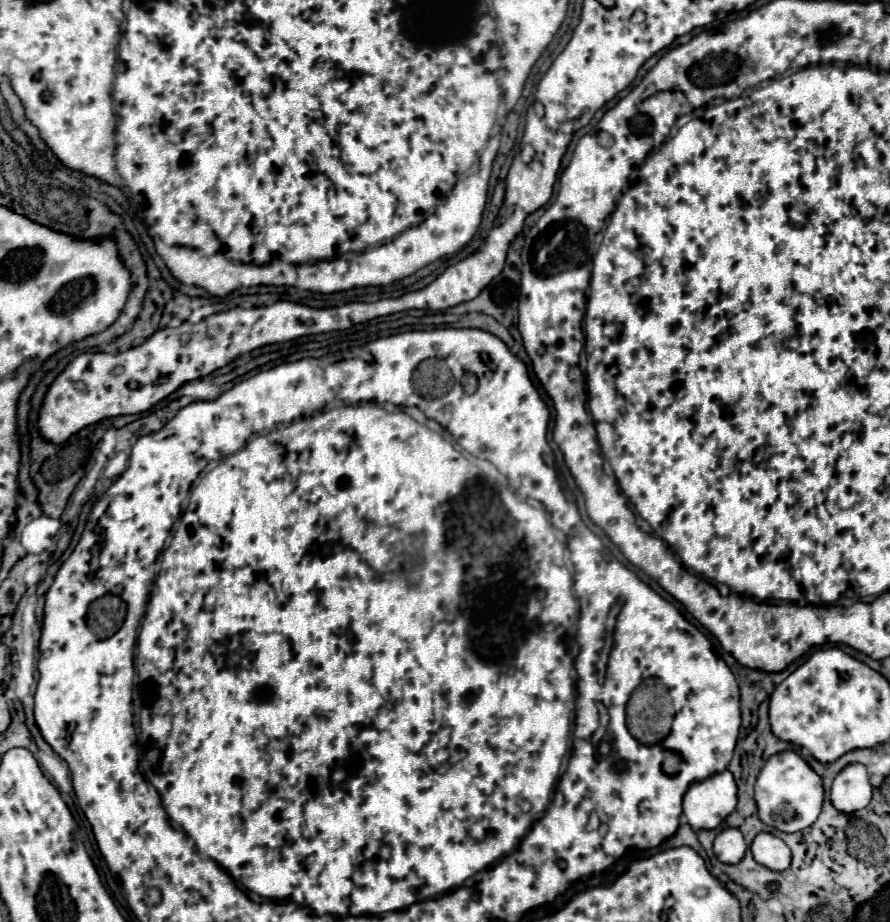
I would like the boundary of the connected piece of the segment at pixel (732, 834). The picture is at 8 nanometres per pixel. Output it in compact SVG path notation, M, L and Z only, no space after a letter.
M724 828L724 830L720 830L720 834L714 840L714 854L724 864L740 862L746 848L748 846L746 846L744 836L738 828Z

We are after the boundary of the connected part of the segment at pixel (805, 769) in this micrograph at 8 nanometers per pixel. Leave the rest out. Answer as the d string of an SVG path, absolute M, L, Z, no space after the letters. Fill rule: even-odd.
M784 750L780 754L774 754L766 762L754 786L754 798L758 802L758 816L764 824L782 832L798 832L812 826L820 816L824 802L824 786L822 778L810 768L808 762L802 760L798 752Z

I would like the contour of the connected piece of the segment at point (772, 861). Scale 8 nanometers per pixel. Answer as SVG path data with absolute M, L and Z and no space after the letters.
M770 832L756 834L750 850L754 860L770 870L786 870L790 866L790 848Z

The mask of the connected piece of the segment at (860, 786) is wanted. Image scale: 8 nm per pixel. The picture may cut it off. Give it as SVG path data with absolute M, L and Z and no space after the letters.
M848 764L842 768L832 784L830 800L832 804L846 814L852 814L870 804L872 786L868 778L868 770L864 764Z

